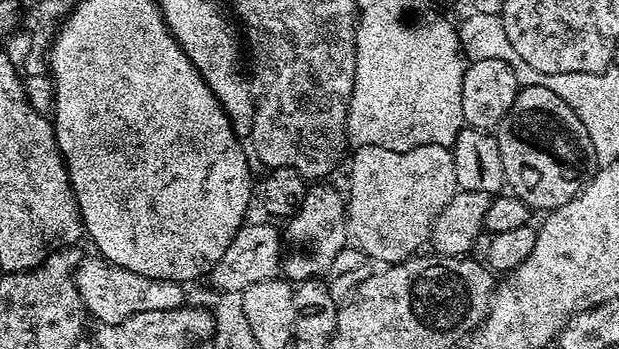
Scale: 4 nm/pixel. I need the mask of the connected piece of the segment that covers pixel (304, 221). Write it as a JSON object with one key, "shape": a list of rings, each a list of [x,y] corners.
{"shape":[[[318,182],[311,185],[302,208],[287,221],[286,238],[295,248],[289,258],[287,255],[283,259],[282,270],[293,283],[327,275],[338,252],[345,249],[345,240],[348,240],[347,203],[343,193],[328,184]]]}

